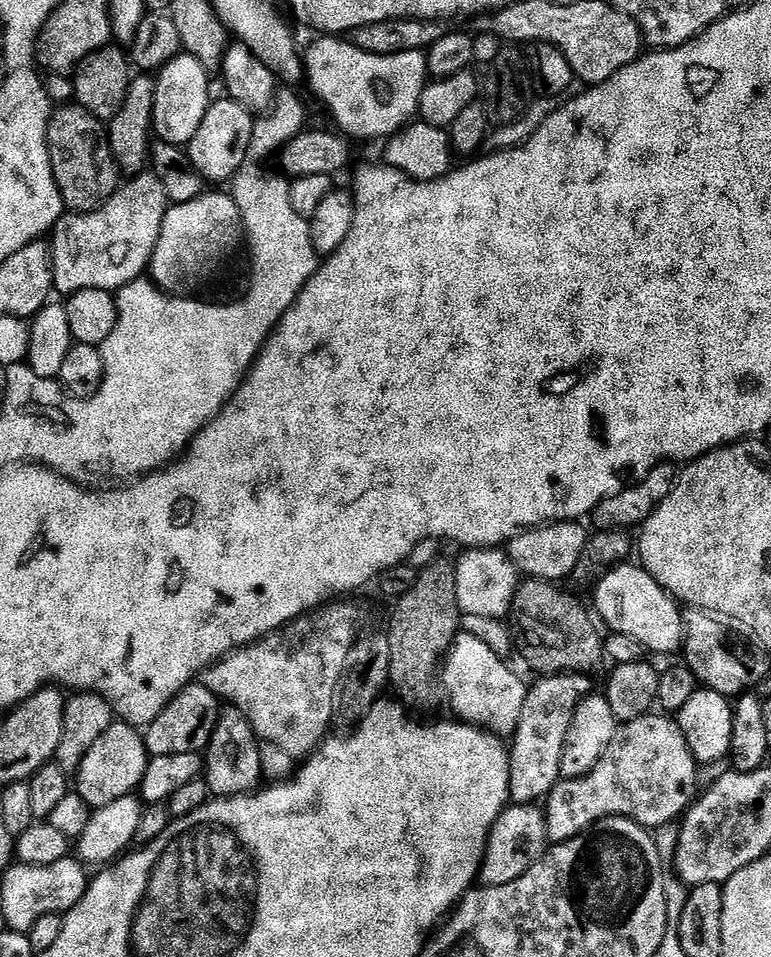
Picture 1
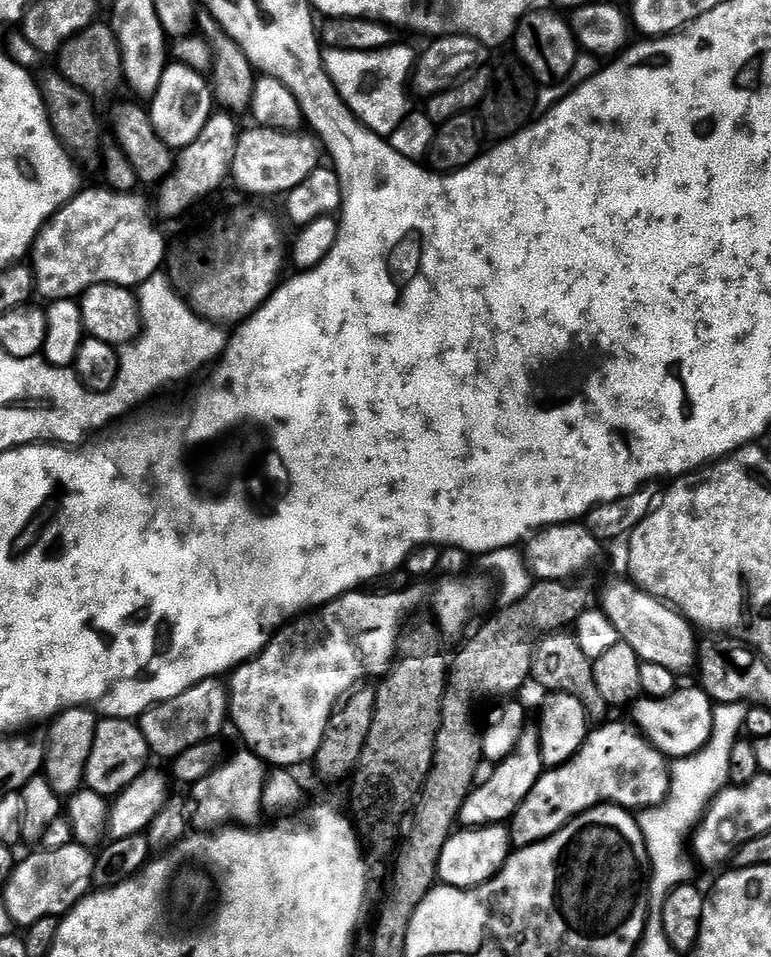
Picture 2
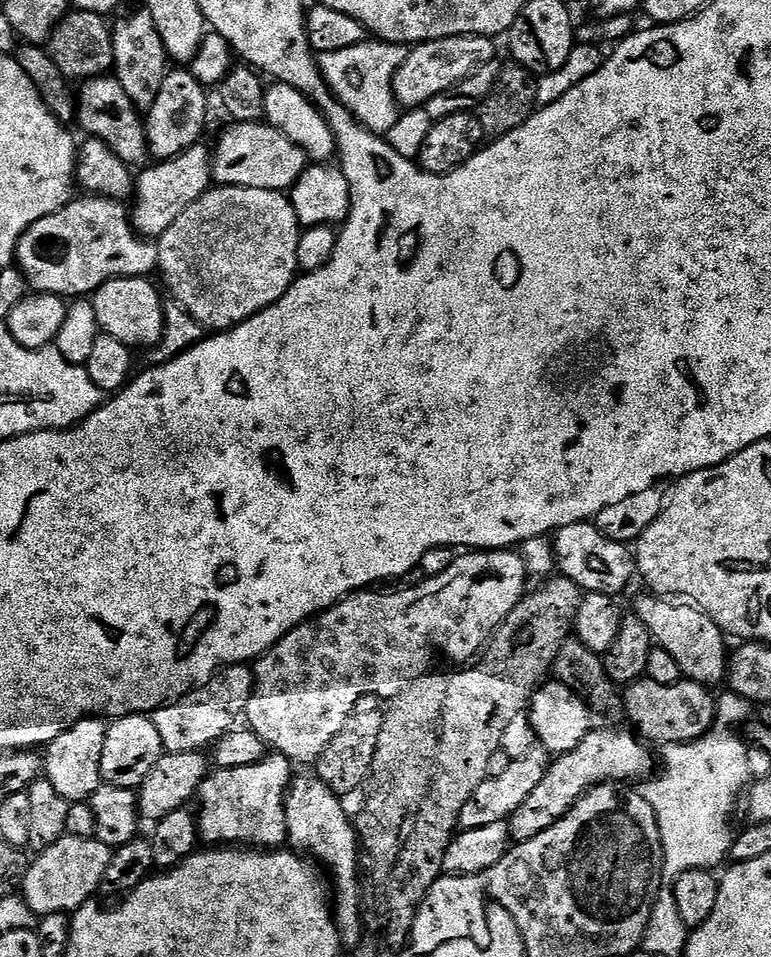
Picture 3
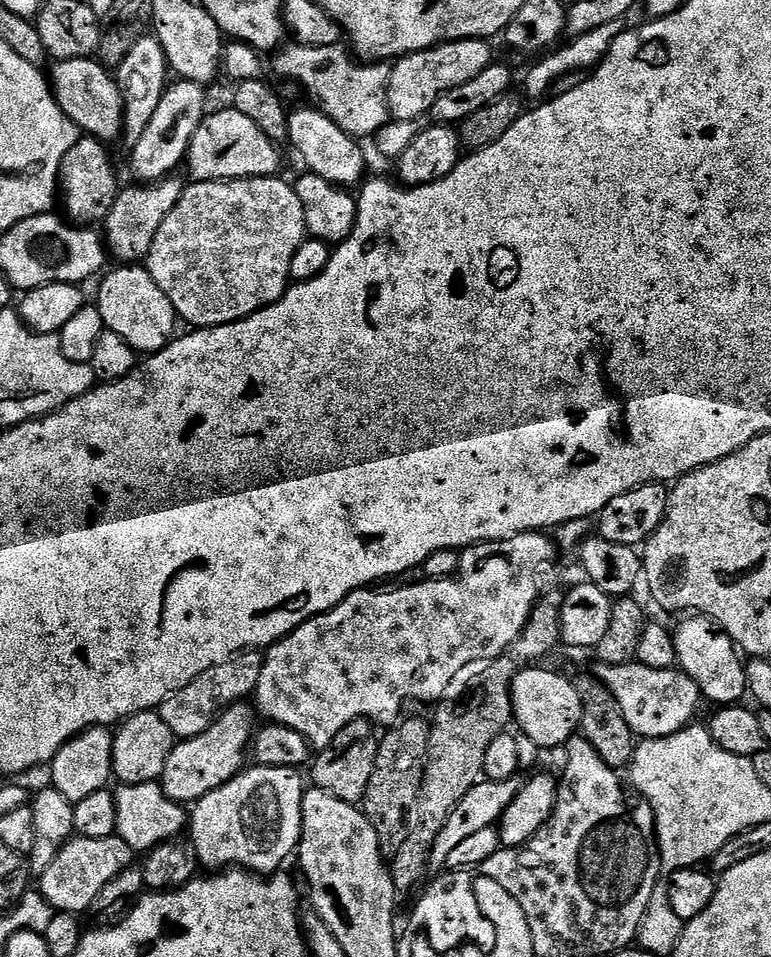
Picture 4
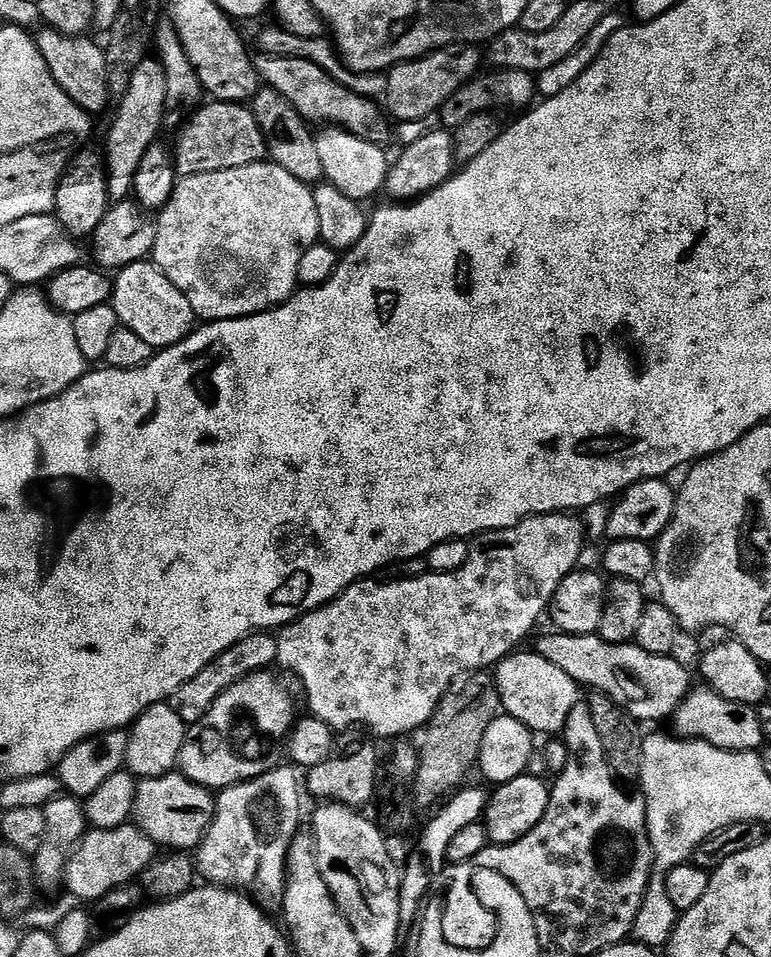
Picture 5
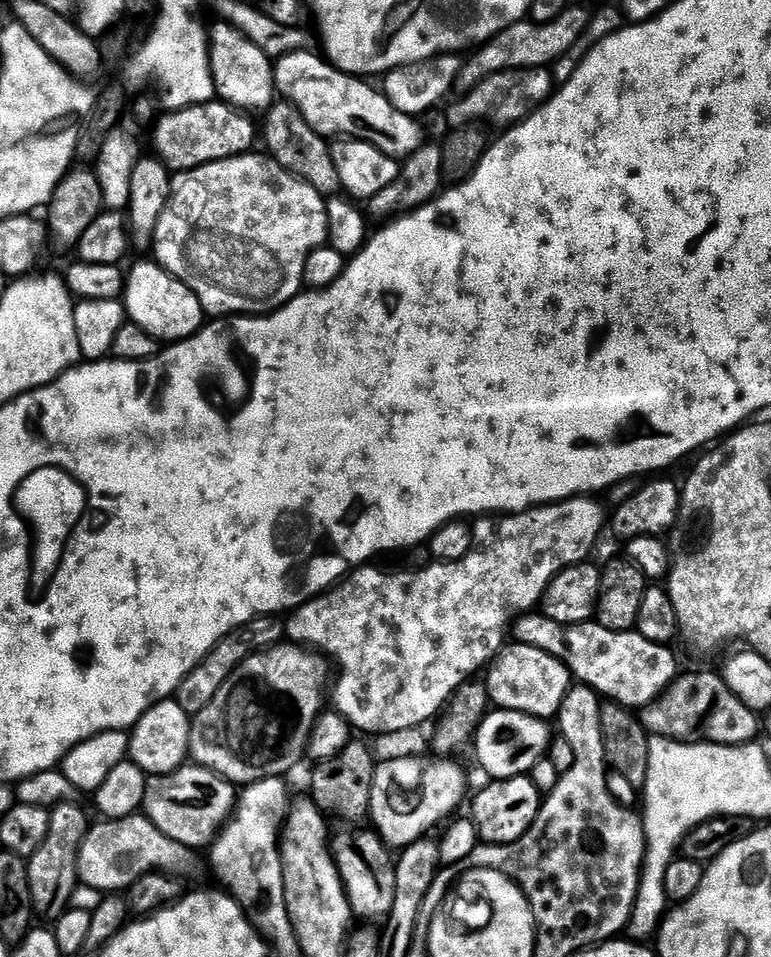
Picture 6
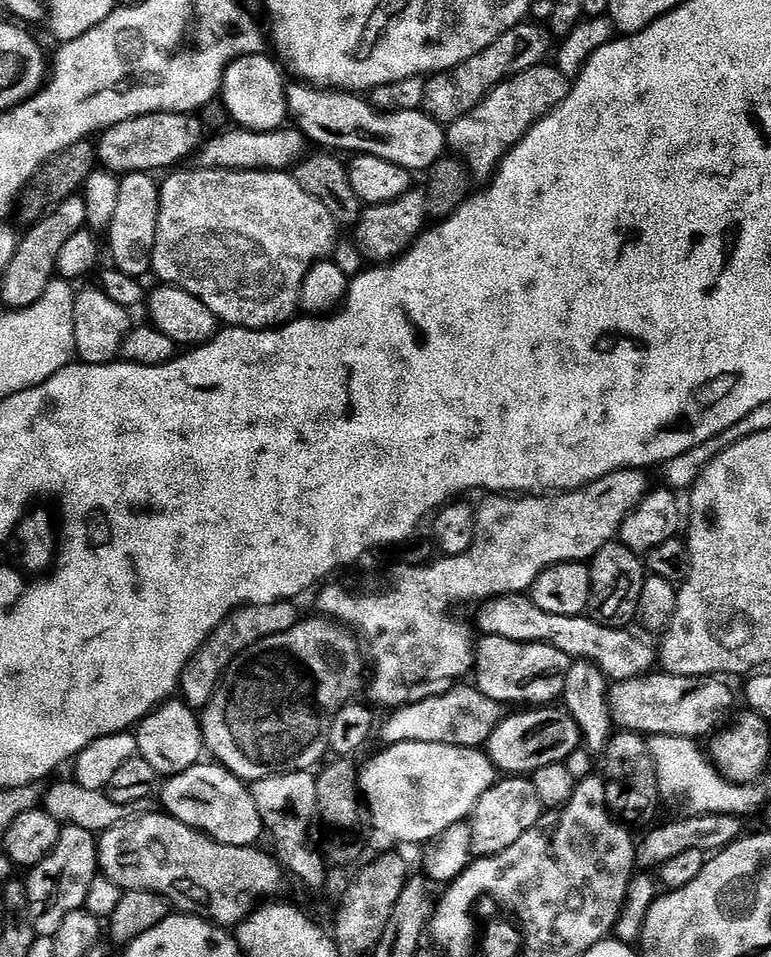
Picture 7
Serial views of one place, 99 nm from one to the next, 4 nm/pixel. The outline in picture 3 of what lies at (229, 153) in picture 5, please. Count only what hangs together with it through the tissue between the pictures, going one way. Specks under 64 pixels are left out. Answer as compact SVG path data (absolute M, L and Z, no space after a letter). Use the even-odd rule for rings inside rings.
M260 122L232 124L220 136L212 152L212 178L217 185L241 185L252 189L291 189L308 166L307 152L272 125Z

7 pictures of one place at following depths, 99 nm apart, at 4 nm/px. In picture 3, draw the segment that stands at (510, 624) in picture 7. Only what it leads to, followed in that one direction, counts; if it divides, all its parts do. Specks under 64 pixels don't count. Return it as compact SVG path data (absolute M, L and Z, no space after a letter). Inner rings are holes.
M641 678L623 689L624 711L630 724L632 720L631 727L645 741L656 746L685 744L709 731L716 719L716 700L708 697L708 692L705 685L687 678L681 679L678 684L659 684Z

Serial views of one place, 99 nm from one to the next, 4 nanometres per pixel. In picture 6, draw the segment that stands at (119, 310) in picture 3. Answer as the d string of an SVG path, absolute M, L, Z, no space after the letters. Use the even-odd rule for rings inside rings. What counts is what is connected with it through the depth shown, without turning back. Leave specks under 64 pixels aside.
M151 259L127 269L122 303L131 323L142 326L151 336L161 342L189 340L206 323L204 307L198 298L180 280L176 280Z

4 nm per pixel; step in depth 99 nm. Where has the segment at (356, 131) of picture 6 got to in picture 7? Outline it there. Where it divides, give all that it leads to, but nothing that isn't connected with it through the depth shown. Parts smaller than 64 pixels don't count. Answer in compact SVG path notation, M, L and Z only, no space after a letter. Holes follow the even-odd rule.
M311 82L289 83L288 114L295 127L324 150L337 153L363 154L386 158L407 168L413 174L432 168L446 154L446 128L441 121L429 116L424 110L405 112L381 112L363 95L352 90L333 90L328 86L317 86Z

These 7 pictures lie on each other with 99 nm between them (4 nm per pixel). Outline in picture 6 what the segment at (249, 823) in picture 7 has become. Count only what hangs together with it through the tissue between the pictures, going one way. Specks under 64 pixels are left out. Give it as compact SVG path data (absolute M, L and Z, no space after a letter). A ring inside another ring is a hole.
M186 764L170 775L151 776L147 782L143 815L168 838L193 850L207 849L235 811L238 794L231 781L212 769Z

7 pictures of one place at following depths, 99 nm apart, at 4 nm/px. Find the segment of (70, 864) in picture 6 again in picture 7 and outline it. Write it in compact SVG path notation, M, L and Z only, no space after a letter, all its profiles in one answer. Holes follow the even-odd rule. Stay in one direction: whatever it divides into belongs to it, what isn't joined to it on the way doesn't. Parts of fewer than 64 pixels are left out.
M65 823L60 830L60 837L52 853L42 862L38 862L27 873L28 876L28 916L27 923L32 925L35 935L40 938L55 936L58 926L62 926L62 918L74 910L85 907L89 902L88 891L92 888L96 876L98 880L98 840L90 830L82 830L82 826Z

